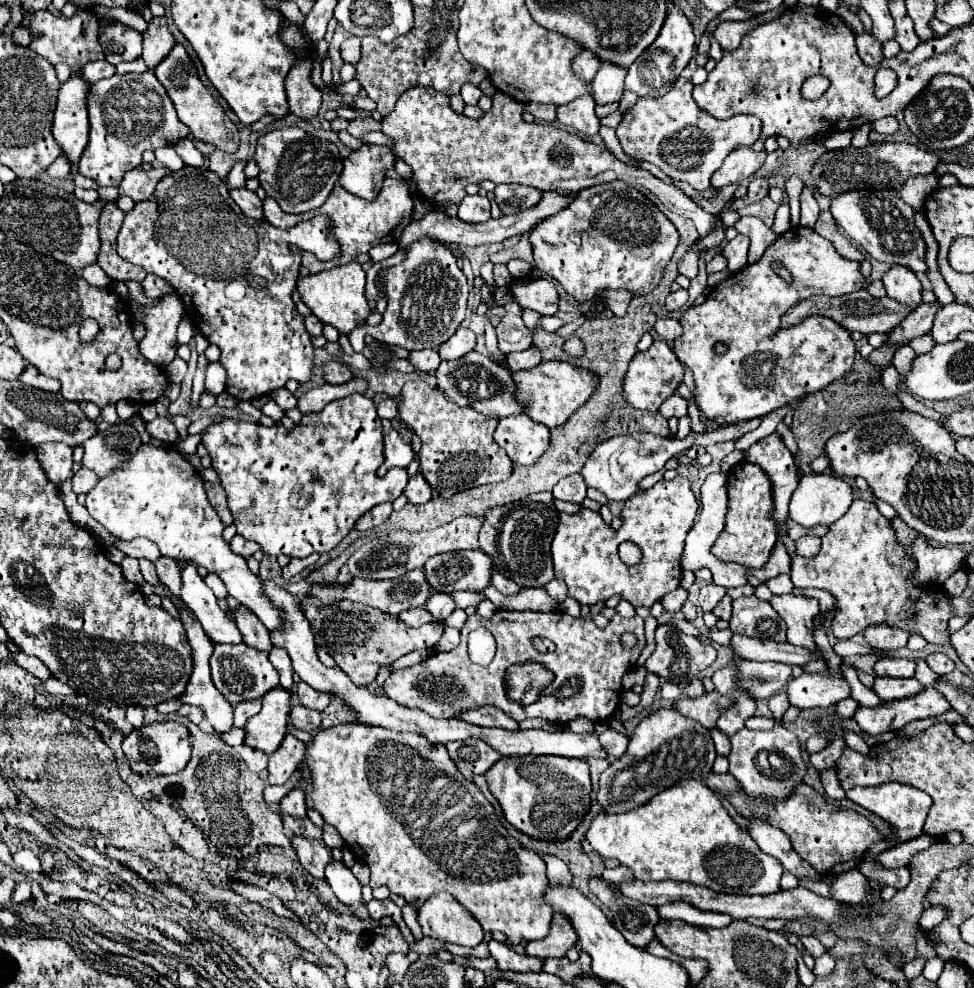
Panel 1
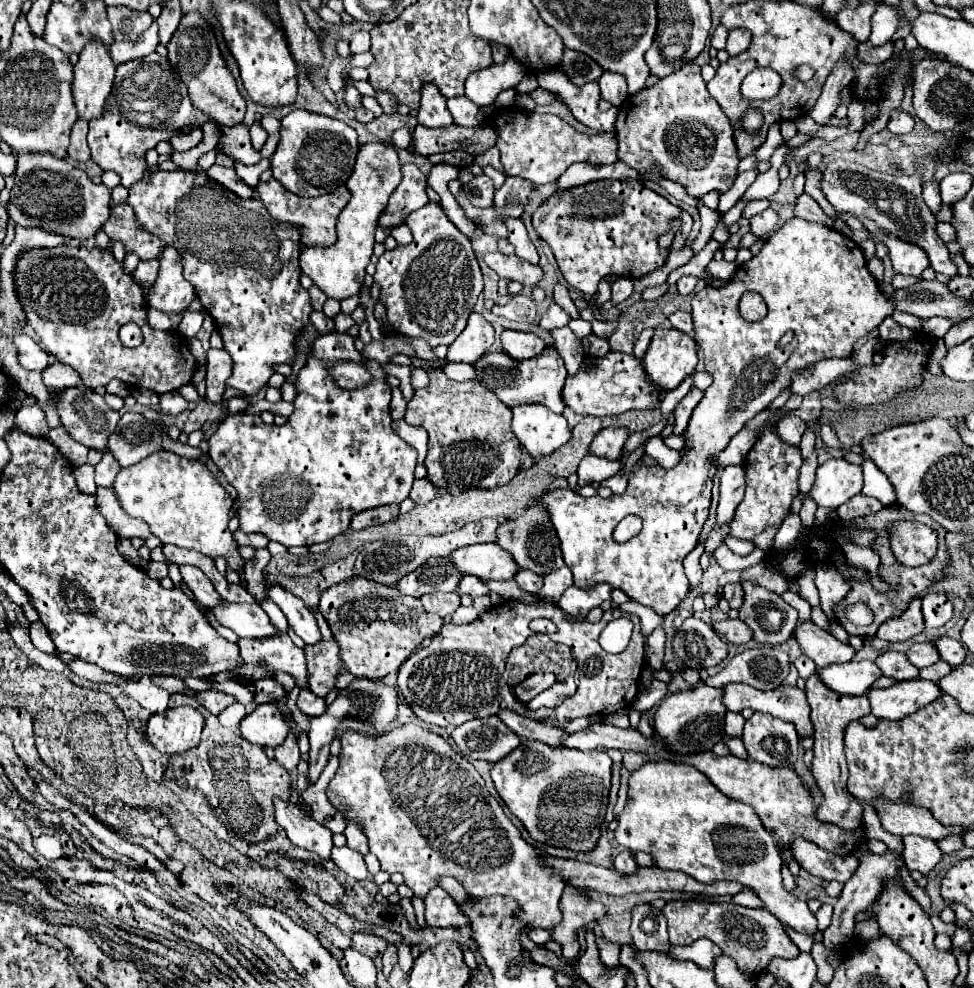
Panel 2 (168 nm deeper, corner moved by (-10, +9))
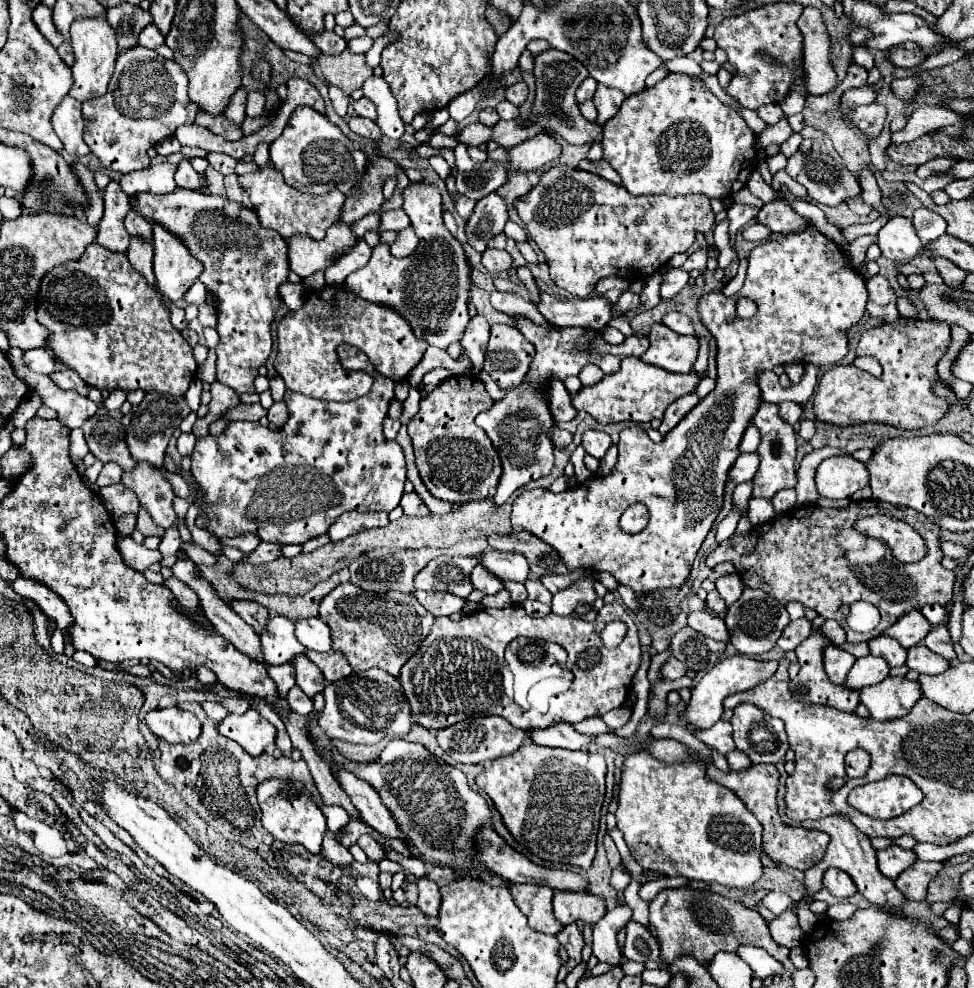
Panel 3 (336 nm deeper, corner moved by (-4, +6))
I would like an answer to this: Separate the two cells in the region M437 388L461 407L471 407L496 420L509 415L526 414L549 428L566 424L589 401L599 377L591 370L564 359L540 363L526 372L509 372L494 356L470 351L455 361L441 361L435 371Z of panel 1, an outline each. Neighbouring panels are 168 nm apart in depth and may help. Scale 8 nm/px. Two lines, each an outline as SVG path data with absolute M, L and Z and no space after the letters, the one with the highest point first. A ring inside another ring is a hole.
M473 350L458 360L441 361L435 373L437 388L461 407L471 407L496 420L509 415L525 414L524 404L517 401L517 385L511 372L494 356Z
M568 359L550 360L526 372L511 372L511 375L517 385L517 401L524 404L526 416L549 428L566 424L593 396L599 382L597 373L579 367Z

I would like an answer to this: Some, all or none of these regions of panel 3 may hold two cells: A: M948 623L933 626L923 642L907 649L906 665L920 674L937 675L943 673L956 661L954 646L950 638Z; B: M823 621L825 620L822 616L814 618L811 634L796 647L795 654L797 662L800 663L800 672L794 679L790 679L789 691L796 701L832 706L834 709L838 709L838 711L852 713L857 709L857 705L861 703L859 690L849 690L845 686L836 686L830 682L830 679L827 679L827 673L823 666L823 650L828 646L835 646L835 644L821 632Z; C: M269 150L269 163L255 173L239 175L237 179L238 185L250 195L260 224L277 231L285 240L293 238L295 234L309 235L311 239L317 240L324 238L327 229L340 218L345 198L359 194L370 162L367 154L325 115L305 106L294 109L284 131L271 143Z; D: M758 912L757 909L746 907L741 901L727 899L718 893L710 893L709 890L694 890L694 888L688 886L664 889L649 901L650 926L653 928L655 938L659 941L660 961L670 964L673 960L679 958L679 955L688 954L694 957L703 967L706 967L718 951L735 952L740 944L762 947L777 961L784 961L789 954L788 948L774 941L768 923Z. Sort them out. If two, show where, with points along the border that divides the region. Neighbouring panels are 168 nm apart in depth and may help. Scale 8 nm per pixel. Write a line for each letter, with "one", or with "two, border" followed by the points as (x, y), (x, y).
A: two, border (922, 644), (925, 644), (951, 663)
B: one
C: two, border (270, 162), (288, 185), (301, 192), (324, 194), (337, 189), (345, 197)
D: one

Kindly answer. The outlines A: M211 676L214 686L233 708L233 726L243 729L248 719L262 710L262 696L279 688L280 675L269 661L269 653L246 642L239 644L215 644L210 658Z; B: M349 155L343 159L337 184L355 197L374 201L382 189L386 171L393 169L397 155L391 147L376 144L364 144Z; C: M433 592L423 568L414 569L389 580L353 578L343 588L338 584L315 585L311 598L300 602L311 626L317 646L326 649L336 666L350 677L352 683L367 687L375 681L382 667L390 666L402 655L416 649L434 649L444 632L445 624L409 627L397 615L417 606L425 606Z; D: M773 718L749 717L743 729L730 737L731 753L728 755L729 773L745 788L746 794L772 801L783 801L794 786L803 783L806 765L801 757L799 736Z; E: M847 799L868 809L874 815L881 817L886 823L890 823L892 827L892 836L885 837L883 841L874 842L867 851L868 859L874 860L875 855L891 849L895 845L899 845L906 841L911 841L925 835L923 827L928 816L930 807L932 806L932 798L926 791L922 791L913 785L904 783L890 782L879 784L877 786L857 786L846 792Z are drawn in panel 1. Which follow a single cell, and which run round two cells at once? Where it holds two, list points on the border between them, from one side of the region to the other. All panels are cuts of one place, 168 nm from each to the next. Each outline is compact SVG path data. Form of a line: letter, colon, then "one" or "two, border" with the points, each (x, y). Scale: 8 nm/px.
A: two, border (261, 698), (240, 700), (232, 707)
B: one
C: two, border (311, 598), (321, 604), (331, 604), (343, 599), (354, 600), (396, 616)
D: two, border (774, 726), (767, 730), (753, 730), (745, 727)
E: one

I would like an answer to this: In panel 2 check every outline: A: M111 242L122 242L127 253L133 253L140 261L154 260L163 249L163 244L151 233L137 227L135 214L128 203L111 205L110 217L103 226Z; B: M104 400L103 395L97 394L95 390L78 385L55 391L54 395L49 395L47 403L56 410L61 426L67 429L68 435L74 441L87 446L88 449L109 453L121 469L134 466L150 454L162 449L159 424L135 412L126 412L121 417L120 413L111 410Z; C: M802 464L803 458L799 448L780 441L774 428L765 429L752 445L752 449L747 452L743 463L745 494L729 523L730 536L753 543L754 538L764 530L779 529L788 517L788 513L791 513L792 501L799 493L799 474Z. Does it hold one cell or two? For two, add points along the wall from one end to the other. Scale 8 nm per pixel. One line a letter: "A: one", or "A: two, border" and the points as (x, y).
A: one
B: two, border (120, 416), (114, 430), (106, 440), (106, 451)
C: one

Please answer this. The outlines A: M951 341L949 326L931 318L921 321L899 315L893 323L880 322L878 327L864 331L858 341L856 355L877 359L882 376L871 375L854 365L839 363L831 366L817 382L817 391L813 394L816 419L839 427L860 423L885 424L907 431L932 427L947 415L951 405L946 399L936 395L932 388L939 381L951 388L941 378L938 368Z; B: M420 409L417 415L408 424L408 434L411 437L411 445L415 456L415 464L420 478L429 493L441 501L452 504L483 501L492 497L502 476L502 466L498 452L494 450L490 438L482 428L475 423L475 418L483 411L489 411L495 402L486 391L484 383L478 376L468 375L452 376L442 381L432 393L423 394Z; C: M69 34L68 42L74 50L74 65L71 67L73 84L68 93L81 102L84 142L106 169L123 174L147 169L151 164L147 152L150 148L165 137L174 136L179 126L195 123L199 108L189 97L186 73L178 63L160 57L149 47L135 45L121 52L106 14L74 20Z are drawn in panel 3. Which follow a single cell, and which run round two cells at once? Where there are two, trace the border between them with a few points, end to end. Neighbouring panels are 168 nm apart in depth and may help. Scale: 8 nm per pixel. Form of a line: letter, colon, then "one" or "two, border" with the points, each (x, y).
A: one
B: one
C: two, border (120, 51), (104, 94), (81, 102)

